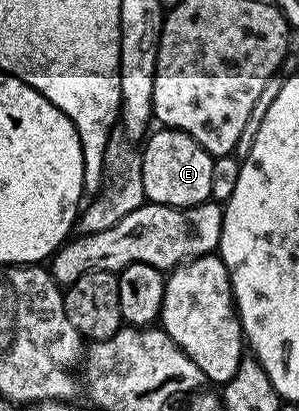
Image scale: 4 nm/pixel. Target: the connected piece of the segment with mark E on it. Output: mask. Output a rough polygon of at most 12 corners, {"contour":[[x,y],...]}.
{"contour":[[158,129],[140,151],[146,199],[207,202],[215,156]]}

